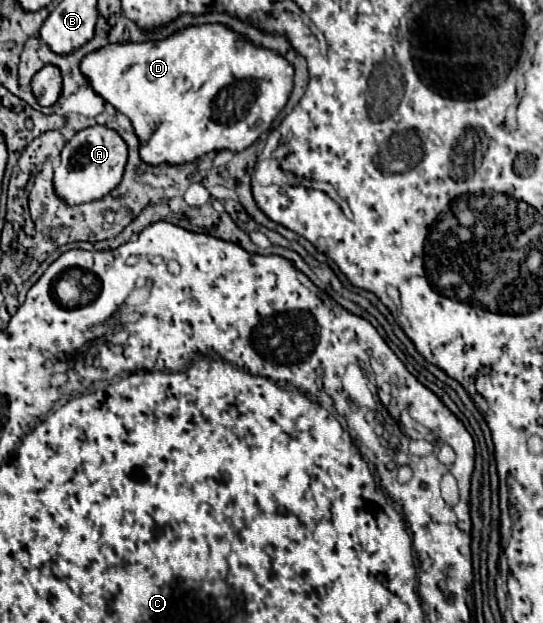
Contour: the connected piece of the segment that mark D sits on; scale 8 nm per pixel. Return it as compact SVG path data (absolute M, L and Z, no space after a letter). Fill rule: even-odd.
M221 23L185 27L161 41L109 43L87 53L81 61L81 71L107 103L131 119L141 139L139 153L143 161L151 165L163 161L171 161L171 165L193 161L209 151L247 149L271 127L293 91L293 65L287 57L279 51L249 43Z

